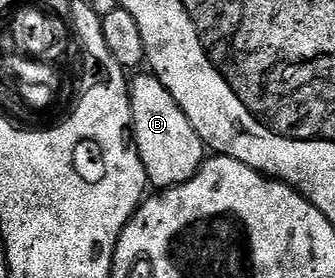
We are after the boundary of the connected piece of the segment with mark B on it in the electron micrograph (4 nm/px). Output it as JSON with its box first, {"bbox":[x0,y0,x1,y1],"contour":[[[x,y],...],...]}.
{"bbox":[129,73,207,189],"contour":[[[152,73],[144,74],[138,74],[136,76],[138,79],[134,78],[129,85],[129,100],[131,101],[131,113],[133,114],[133,126],[131,128],[133,143],[136,145],[139,157],[143,161],[143,169],[149,178],[149,187],[153,189],[177,187],[191,177],[195,177],[195,173],[207,158],[207,148],[204,141],[199,137],[199,133],[195,133],[191,121],[187,121],[183,109],[179,109],[175,97],[171,97],[171,93],[167,93],[163,81],[159,81],[156,75]]]}

